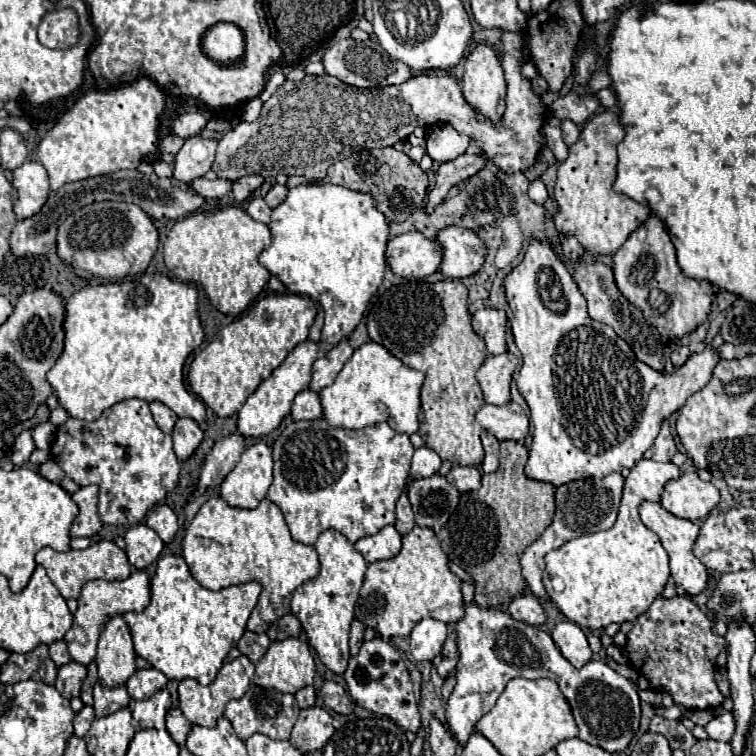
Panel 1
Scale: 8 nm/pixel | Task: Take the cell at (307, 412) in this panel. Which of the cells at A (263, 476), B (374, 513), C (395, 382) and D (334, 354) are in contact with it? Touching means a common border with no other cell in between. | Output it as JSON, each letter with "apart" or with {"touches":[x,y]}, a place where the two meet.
{"A":"apart","B":{"touches":[308,419]},"C":{"touches":[321,404]},"D":{"touches":[312,390]}}

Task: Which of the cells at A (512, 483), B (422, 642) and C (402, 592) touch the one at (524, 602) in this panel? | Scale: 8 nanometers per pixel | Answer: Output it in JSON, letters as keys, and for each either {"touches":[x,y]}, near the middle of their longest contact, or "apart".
{"A":{"touches":[514,598]},"B":"apart","C":"apart"}

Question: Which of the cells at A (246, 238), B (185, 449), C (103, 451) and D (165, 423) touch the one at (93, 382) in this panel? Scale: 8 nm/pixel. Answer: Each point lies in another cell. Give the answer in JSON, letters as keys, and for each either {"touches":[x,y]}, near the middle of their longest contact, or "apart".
{"A":{"touches":[182,280]},"B":{"touches":[190,417]},"C":{"touches":[109,407]},"D":{"touches":[165,405]}}

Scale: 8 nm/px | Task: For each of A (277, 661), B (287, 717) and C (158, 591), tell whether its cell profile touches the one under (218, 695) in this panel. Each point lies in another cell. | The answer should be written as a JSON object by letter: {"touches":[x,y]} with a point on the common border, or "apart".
{"A":{"touches":[254,674]},"B":{"touches":[235,698]},"C":{"touches":[199,681]}}

